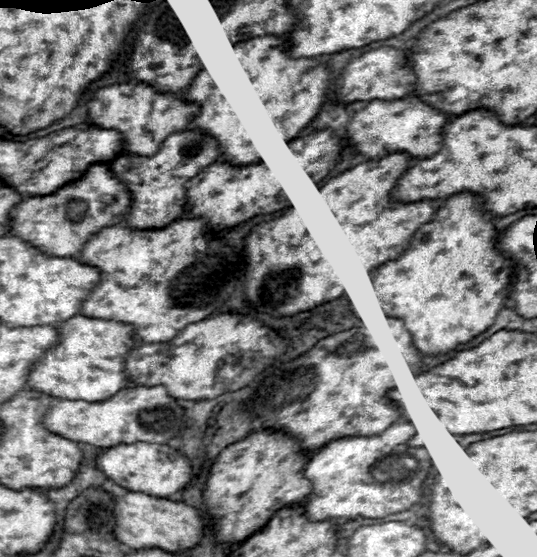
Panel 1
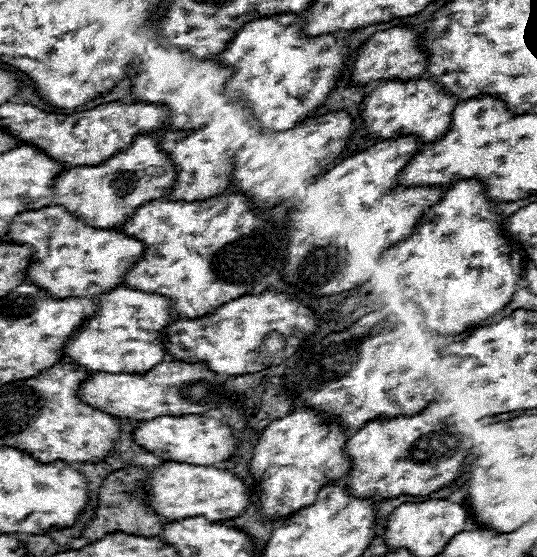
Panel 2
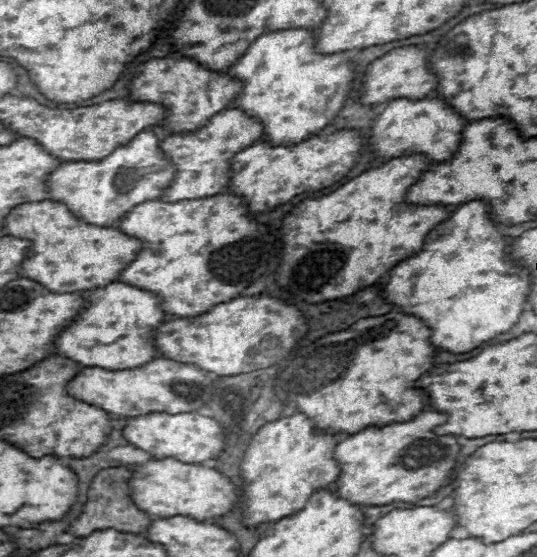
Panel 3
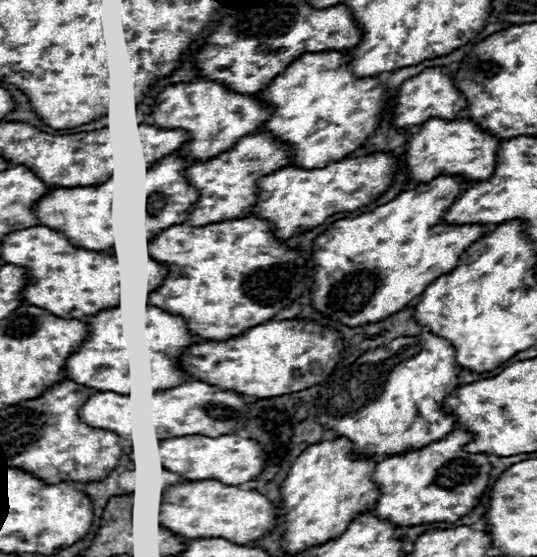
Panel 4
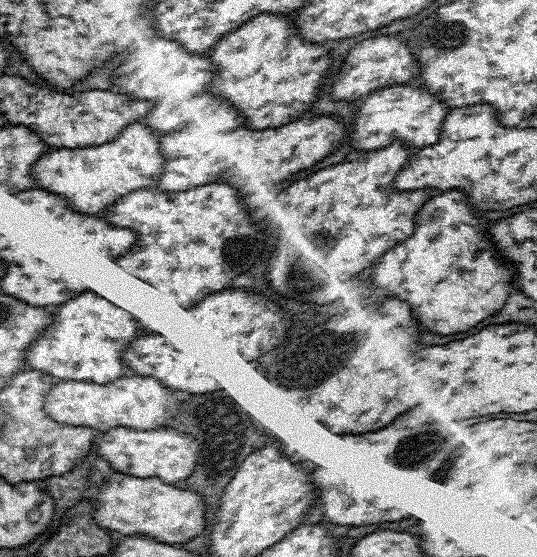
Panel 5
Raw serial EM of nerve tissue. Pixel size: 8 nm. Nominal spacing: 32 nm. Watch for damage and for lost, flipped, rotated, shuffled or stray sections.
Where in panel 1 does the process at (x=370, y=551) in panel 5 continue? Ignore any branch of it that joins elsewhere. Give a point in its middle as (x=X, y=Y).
(x=384, y=550)

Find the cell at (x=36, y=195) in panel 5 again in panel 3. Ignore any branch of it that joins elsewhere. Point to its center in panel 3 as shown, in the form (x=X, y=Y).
(x=68, y=255)

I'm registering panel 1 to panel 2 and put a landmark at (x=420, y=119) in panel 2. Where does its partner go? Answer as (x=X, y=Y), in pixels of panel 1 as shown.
(x=404, y=138)

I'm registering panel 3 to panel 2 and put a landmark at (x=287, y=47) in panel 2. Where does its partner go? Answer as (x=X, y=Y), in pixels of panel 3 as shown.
(x=304, y=61)

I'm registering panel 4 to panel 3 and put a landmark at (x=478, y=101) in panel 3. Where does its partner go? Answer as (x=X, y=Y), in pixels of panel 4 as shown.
(x=513, y=119)

